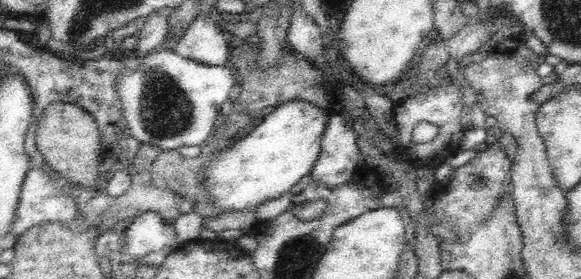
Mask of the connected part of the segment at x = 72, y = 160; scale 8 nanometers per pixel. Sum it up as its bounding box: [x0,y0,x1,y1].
[35,103,104,188]

